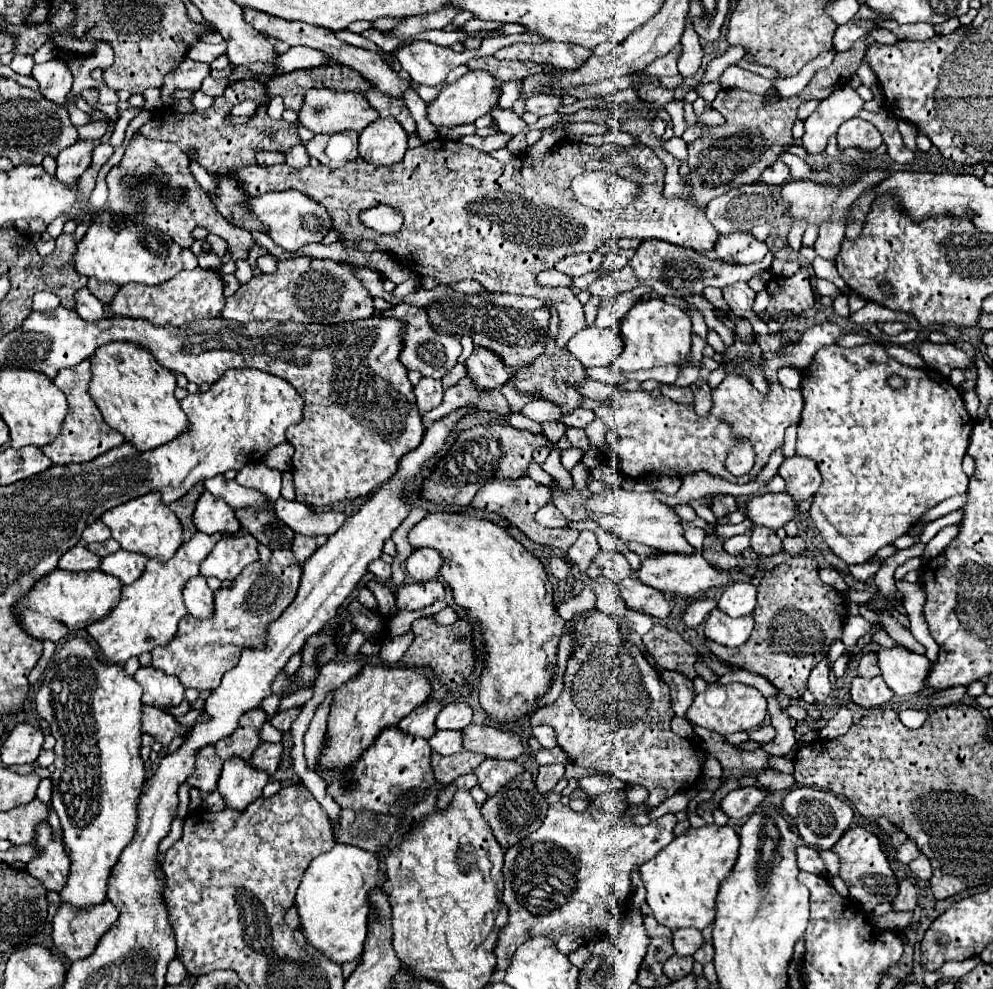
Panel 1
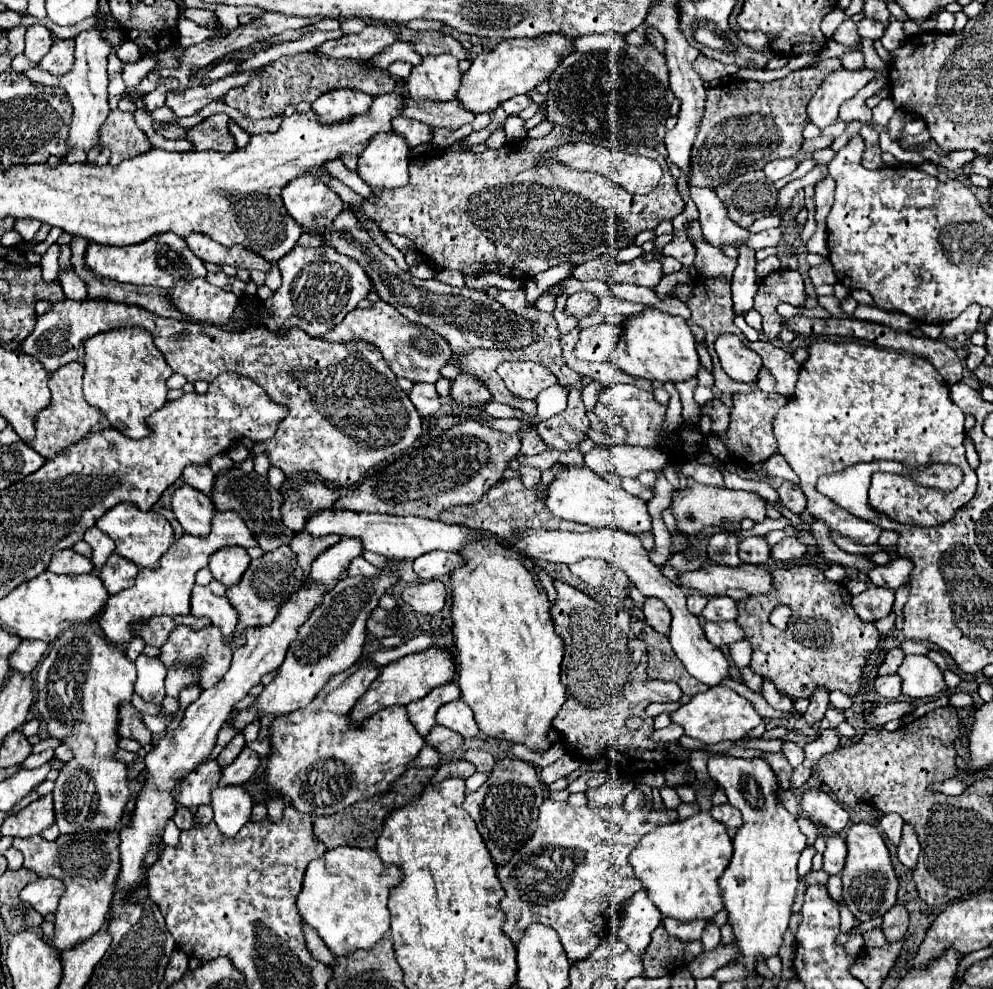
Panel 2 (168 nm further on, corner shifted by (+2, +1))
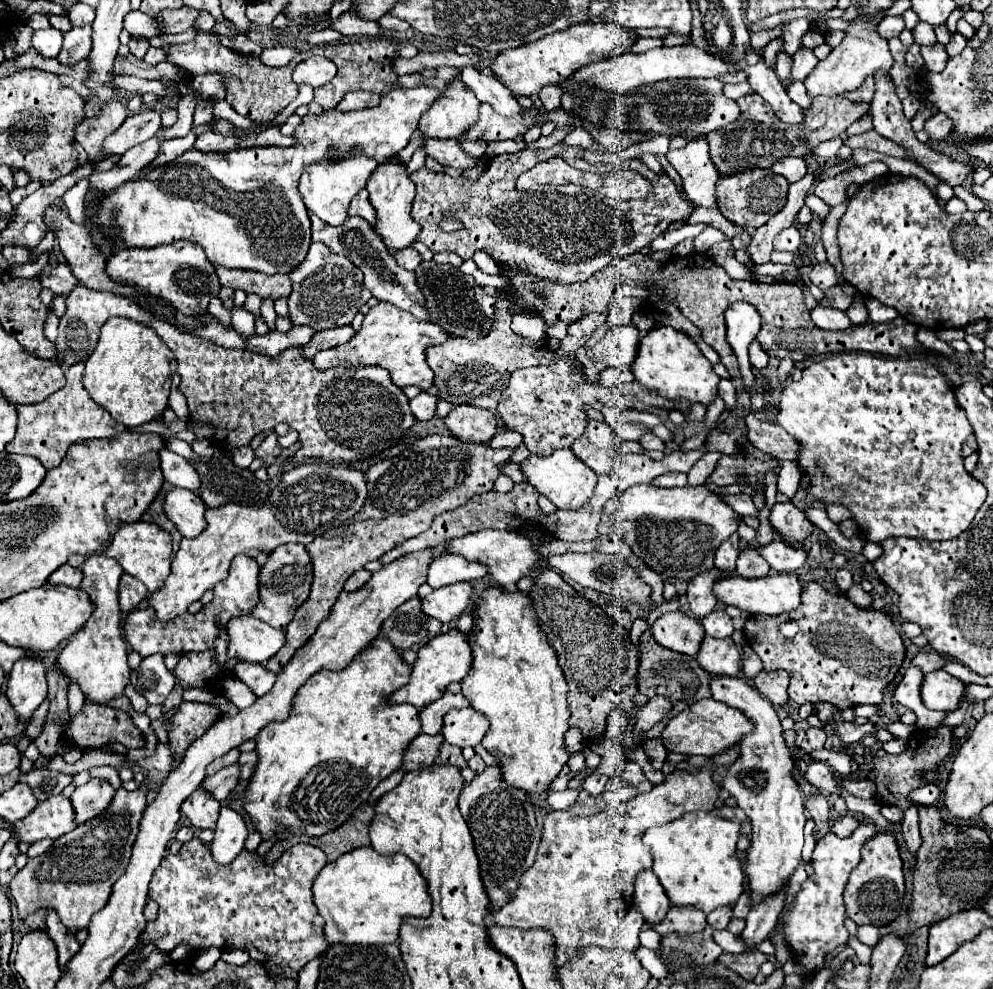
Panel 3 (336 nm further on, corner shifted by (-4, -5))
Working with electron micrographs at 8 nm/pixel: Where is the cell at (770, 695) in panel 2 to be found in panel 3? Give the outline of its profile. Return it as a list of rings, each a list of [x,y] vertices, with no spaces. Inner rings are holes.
[[[761,670],[753,682],[755,688],[775,706],[783,706],[787,702],[787,686],[789,686],[791,676],[785,670],[775,670],[775,672],[767,672]]]

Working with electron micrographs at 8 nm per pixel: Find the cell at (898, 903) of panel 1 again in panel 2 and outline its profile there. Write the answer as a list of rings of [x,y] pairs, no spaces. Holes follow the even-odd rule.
[[[895,904],[891,910],[887,910],[883,914],[883,932],[887,936],[887,942],[893,942],[893,940],[899,940],[905,936],[907,932],[907,926],[909,926],[909,912],[905,906],[901,904]]]

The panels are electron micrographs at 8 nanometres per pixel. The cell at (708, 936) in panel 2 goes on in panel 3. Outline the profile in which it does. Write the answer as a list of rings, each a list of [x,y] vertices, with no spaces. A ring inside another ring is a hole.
[[[721,906],[721,908],[713,910],[711,914],[707,914],[707,922],[711,924],[713,930],[725,930],[731,916],[733,916],[733,906]]]

